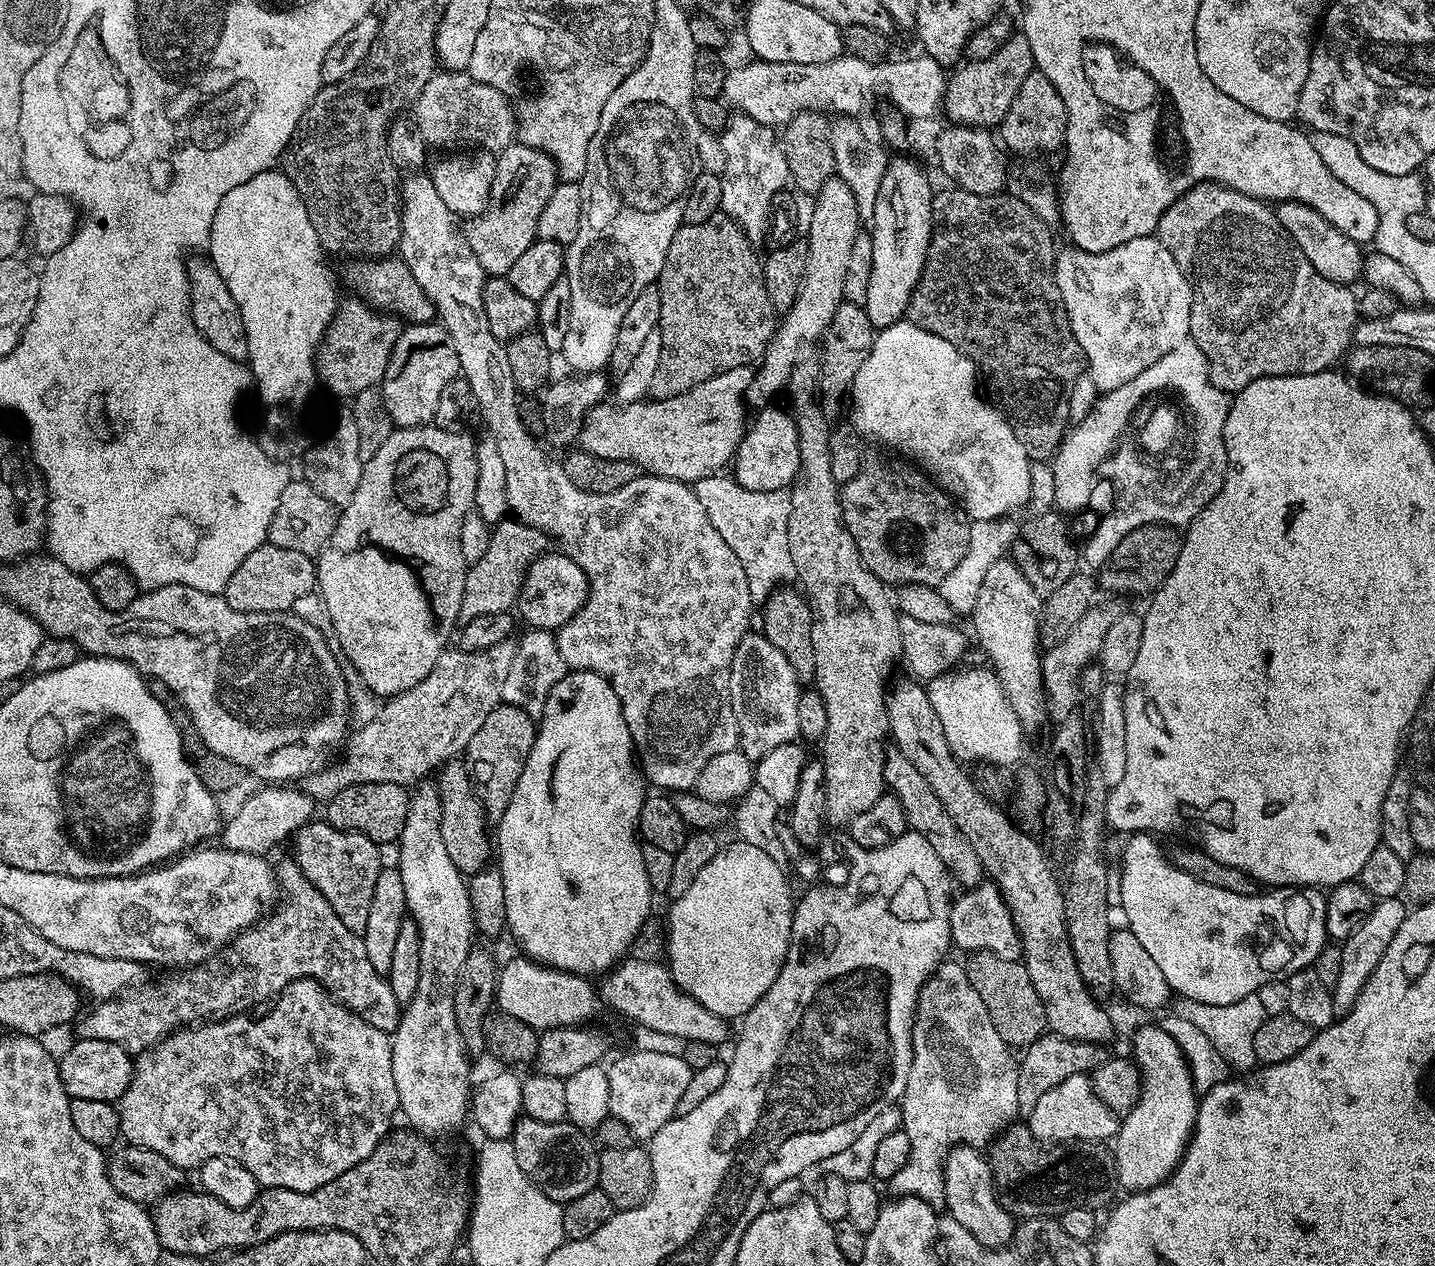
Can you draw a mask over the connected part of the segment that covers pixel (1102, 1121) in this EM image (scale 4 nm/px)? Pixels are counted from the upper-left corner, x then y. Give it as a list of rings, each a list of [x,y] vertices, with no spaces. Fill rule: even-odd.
[[[1087,1075],[1071,1076],[1066,1082],[1058,1082],[1054,1090],[1046,1090],[1038,1098],[1038,1106],[1027,1113],[1026,1123],[1034,1138],[1049,1145],[1061,1142],[1108,1142],[1120,1130],[1120,1120],[1116,1113],[1110,1111],[1094,1094],[1091,1079]]]

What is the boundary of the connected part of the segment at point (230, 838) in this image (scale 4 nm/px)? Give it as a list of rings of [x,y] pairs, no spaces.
[[[264,786],[261,792],[256,792],[232,817],[227,817],[222,828],[223,847],[235,852],[245,852],[255,856],[268,854],[271,848],[276,848],[284,839],[295,837],[302,825],[313,819],[312,811],[318,808],[317,801],[307,796],[296,786]]]

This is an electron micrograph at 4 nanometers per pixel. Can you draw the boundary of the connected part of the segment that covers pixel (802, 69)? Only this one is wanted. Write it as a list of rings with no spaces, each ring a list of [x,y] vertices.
[[[847,54],[816,65],[750,60],[749,64],[727,69],[722,96],[733,104],[737,113],[769,126],[785,126],[803,111],[860,118],[878,96],[885,96],[901,112],[901,117],[928,120],[941,111],[944,102],[945,65],[923,54],[908,56],[905,60],[892,58],[881,64],[864,62]]]

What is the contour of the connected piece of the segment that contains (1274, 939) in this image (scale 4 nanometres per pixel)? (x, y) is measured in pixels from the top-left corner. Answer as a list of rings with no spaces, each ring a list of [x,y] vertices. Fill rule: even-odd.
[[[1138,832],[1127,837],[1128,846],[1124,854],[1124,869],[1120,872],[1120,904],[1124,907],[1124,916],[1128,919],[1127,931],[1138,938],[1143,949],[1154,958],[1155,965],[1162,970],[1162,975],[1166,978],[1171,991],[1177,997],[1194,1002],[1209,1004],[1215,1008],[1230,1006],[1247,996],[1254,996],[1258,989],[1266,982],[1275,980],[1285,981],[1289,976],[1293,976],[1298,970],[1311,968],[1313,962],[1318,958],[1318,954],[1329,943],[1328,931],[1326,930],[1326,896],[1323,891],[1314,888],[1301,888],[1293,886],[1290,888],[1272,888],[1261,891],[1255,896],[1246,894],[1230,894],[1230,890],[1218,890],[1218,886],[1210,886],[1206,882],[1198,882],[1190,874],[1186,874],[1182,869],[1171,863],[1167,855],[1160,853],[1160,848],[1155,844],[1153,837],[1147,832]]]

